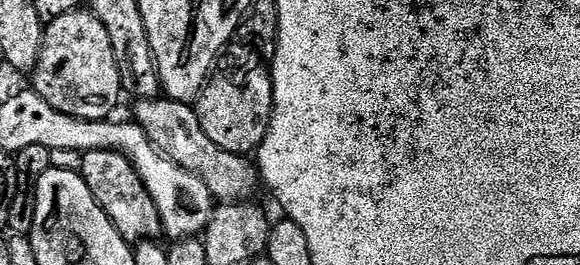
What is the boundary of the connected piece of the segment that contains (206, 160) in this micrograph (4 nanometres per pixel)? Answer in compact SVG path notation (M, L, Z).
M144 99L136 109L134 121L144 129L145 135L152 141L165 157L168 157L174 164L180 165L181 170L186 174L197 173L199 180L207 188L207 192L213 194L221 202L248 203L256 193L256 184L259 186L262 181L257 166L252 165L247 156L227 153L222 147L215 145L202 131L200 121L196 118L196 110L191 104L171 99Z

